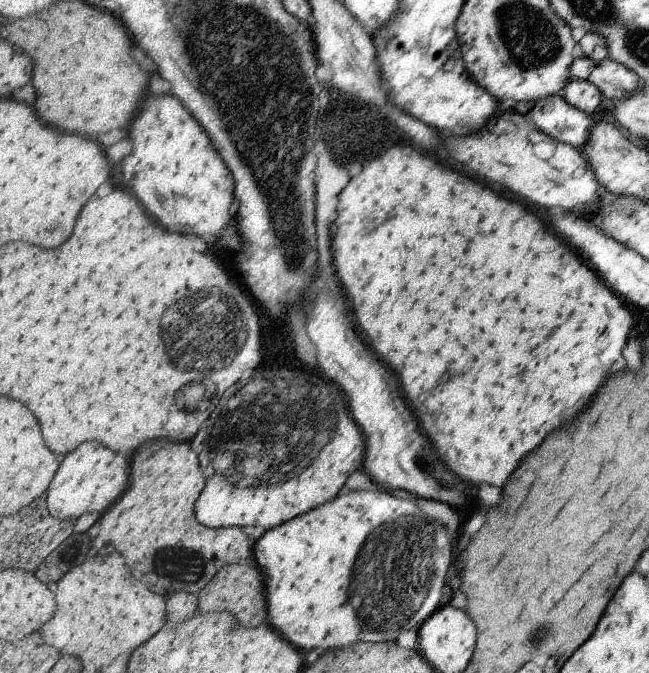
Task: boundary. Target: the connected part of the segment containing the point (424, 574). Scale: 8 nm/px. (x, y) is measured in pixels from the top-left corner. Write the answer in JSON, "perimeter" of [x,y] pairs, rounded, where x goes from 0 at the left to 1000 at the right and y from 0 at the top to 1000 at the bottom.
{"perimeter":[[[530,722],[529,728],[518,736],[516,741],[505,744],[482,755],[478,761],[456,767],[455,771],[431,779],[430,783],[411,788],[396,804],[393,811],[393,826],[390,835],[399,844],[405,863],[408,865],[408,883],[413,889],[413,924],[419,933],[428,939],[438,939],[438,948],[456,958],[456,963],[468,963],[468,969],[496,963],[496,966],[522,964],[535,961],[552,954],[601,954],[612,951],[621,938],[646,933],[675,906],[681,896],[681,872],[687,865],[687,850],[693,838],[703,838],[704,829],[700,829],[700,811],[704,804],[687,802],[687,808],[675,808],[669,788],[672,782],[684,785],[675,773],[663,773],[632,740],[610,740],[601,733],[601,728],[582,725],[570,730],[542,730]]]}

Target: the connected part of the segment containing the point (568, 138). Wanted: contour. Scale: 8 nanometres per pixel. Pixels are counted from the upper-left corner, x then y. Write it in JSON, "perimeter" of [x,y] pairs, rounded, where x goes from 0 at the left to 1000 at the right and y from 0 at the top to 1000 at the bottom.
{"perimeter":[[[860,140],[826,149],[812,175],[826,192],[889,221],[903,217],[900,211],[909,208],[909,193],[917,181],[908,169],[878,158]]]}

